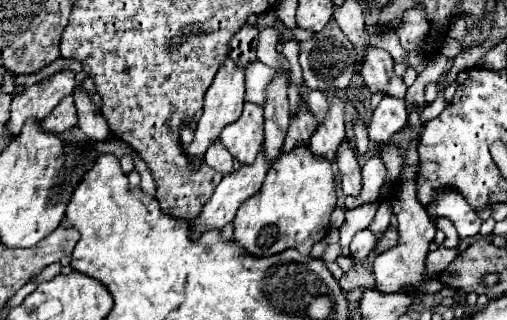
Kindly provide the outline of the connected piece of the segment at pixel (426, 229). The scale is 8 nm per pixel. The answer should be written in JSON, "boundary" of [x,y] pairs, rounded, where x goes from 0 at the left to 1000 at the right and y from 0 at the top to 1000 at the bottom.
{"boundary":[[[797,538],[797,563],[789,575],[789,600],[777,613],[773,650],[781,669],[781,694],[785,694],[785,769],[769,775],[765,788],[750,794],[738,813],[738,863],[742,863],[742,900],[757,919],[769,913],[789,913],[797,900],[824,900],[832,894],[836,913],[864,913],[872,900],[872,888],[864,881],[864,856],[856,856],[856,869],[844,888],[832,888],[836,869],[836,813],[840,794],[848,781],[848,756],[856,750],[860,731],[860,706],[852,694],[852,681],[844,675],[844,663],[836,656],[836,644],[824,631],[821,619],[821,569],[817,569],[821,538]]]}

